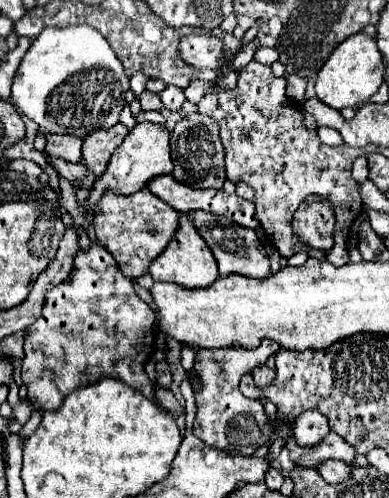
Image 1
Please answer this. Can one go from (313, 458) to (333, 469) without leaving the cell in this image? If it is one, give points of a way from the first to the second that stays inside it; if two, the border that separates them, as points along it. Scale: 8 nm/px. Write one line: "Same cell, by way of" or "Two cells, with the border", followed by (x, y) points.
Two cells, with the border (318, 470), (320, 464), (323, 464), (325, 461), (328, 461), (329, 459), (340, 459), (341, 461), (351, 463)

